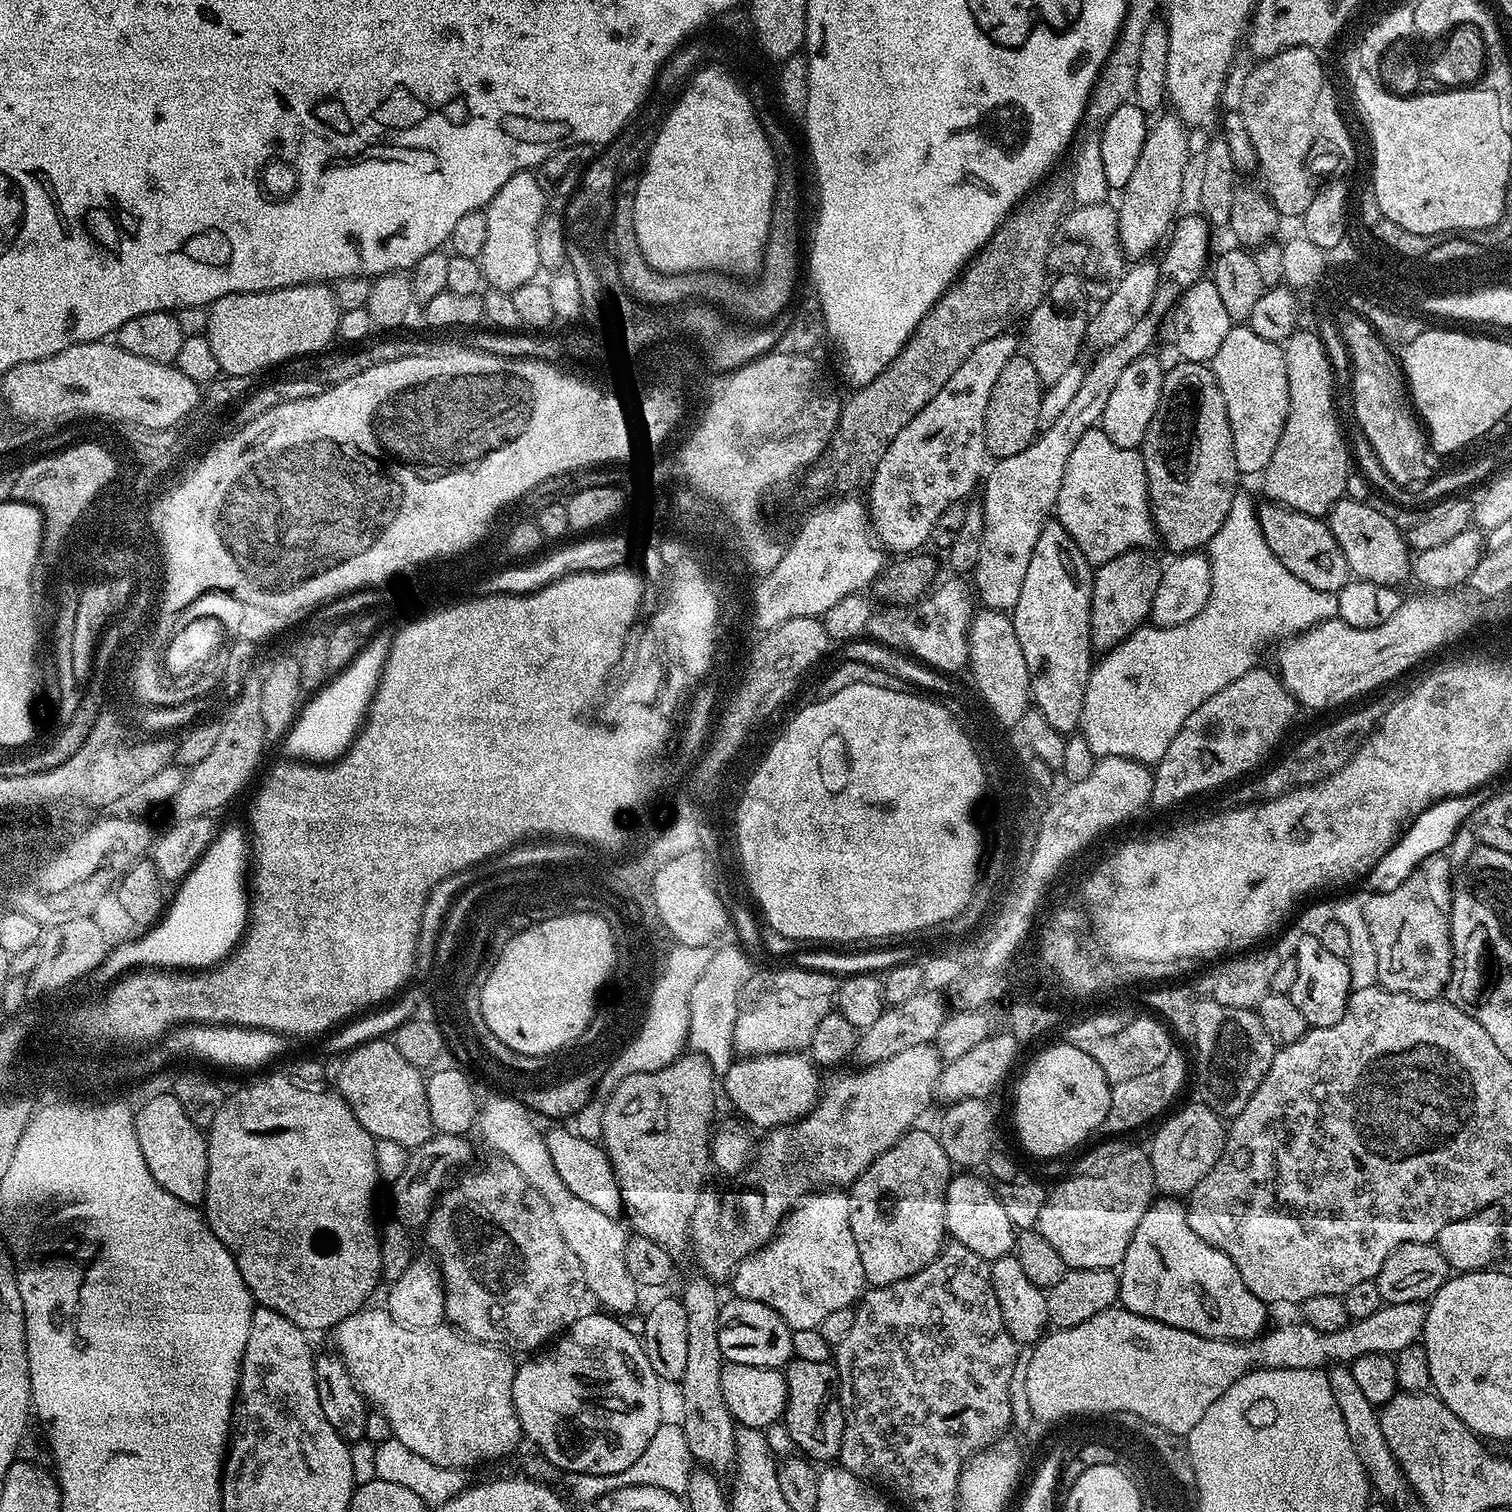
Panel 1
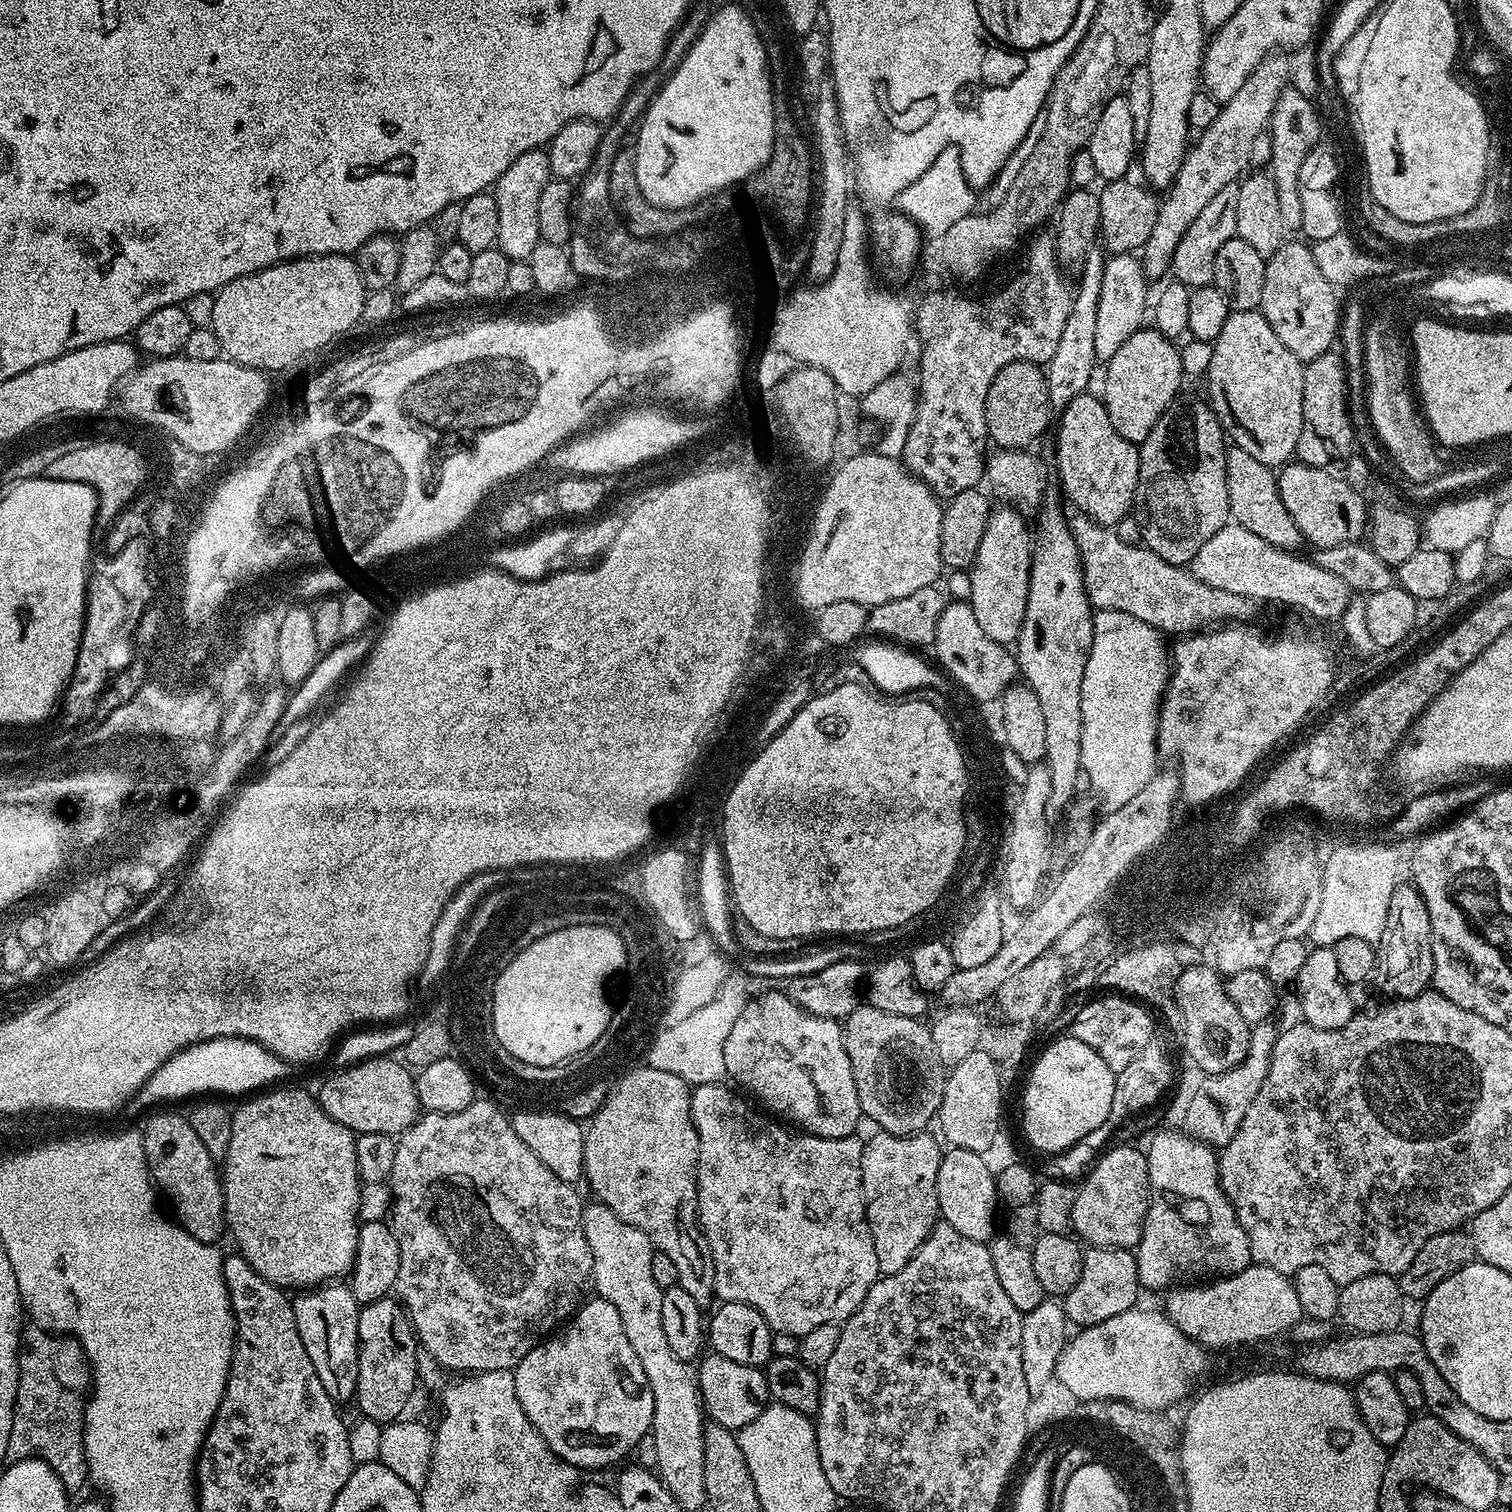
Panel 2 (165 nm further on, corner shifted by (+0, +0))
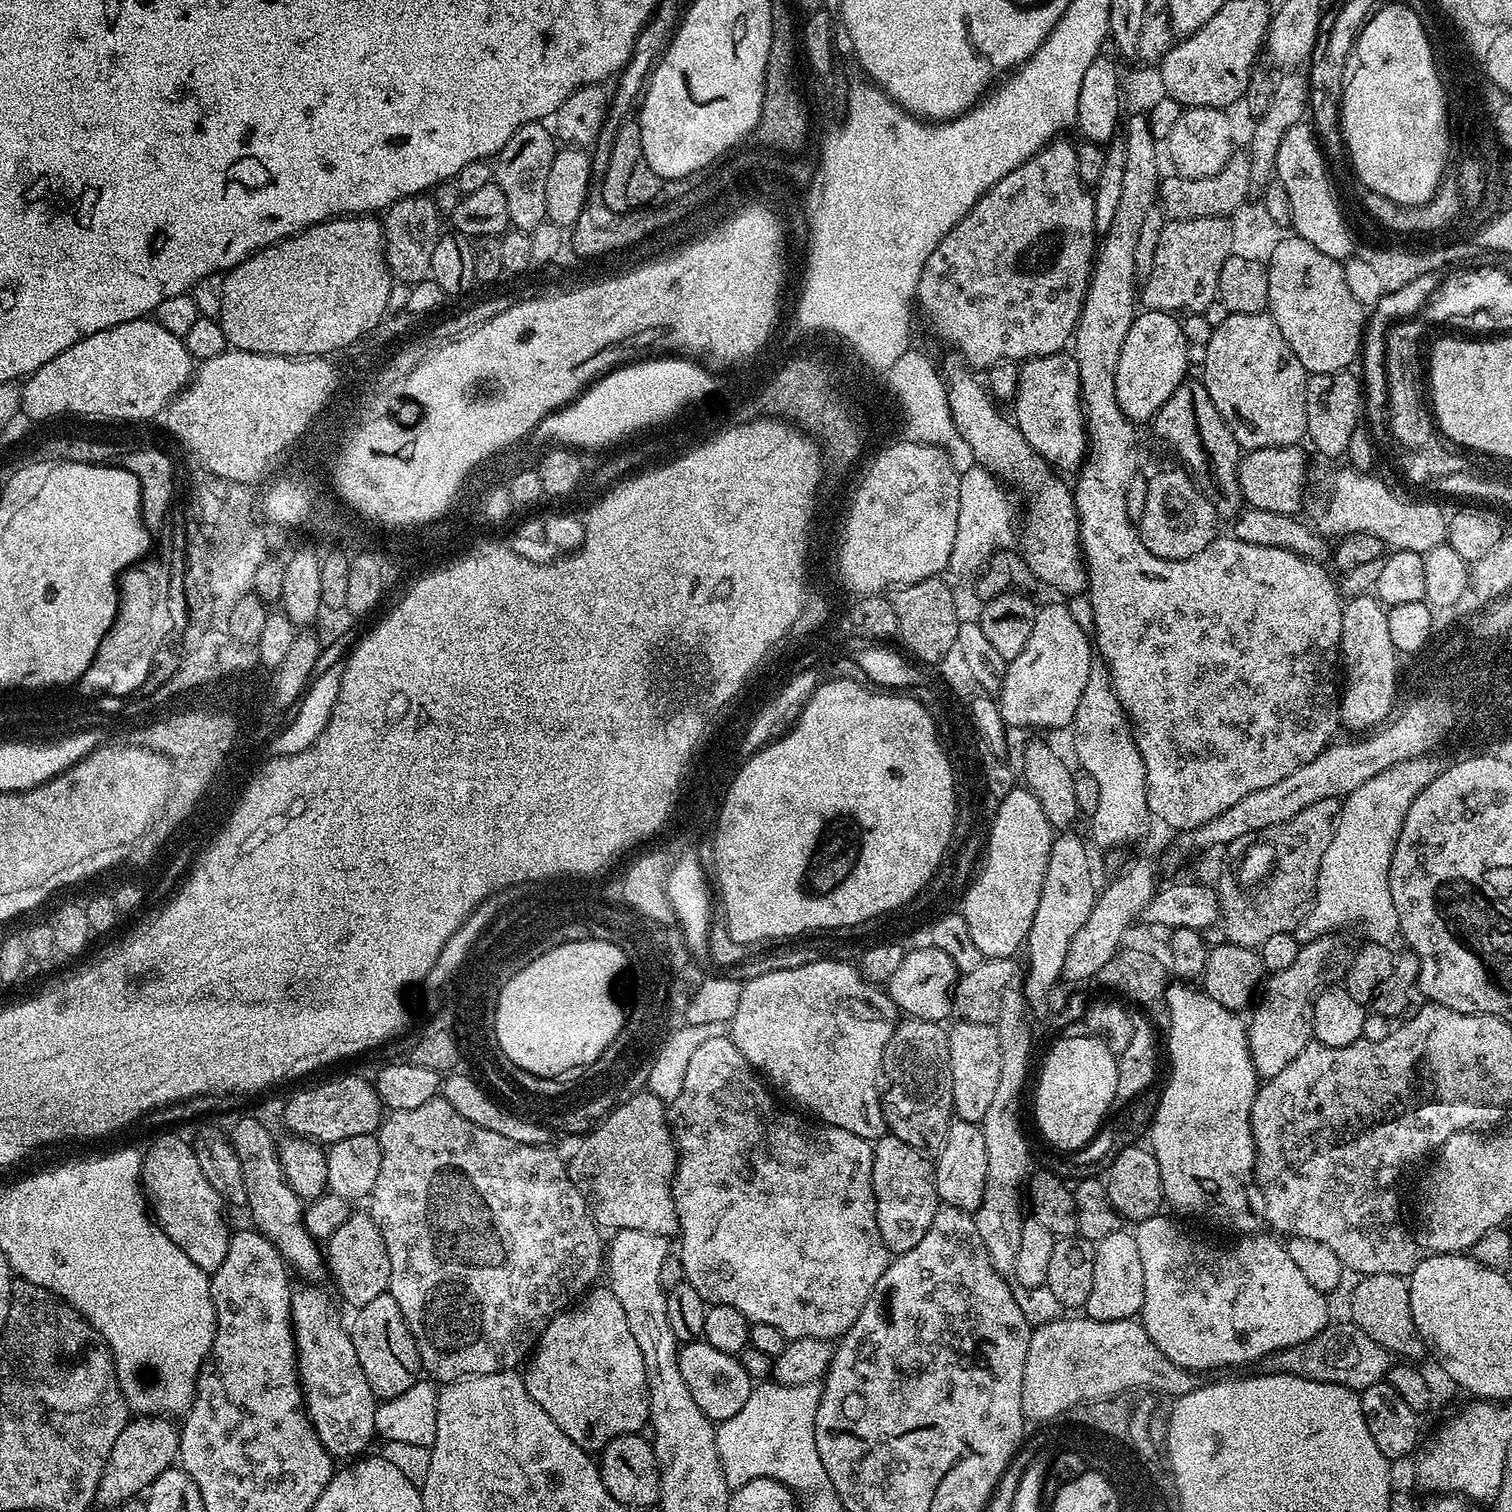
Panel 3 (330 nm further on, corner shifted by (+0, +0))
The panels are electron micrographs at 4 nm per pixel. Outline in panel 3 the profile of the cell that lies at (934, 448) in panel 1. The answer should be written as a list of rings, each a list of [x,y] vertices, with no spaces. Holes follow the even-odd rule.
[[[1057,138],[1045,146],[1041,152],[1034,154],[1018,170],[1014,170],[999,180],[994,187],[984,194],[972,209],[948,231],[946,238],[938,242],[934,254],[930,254],[928,265],[922,270],[920,281],[916,287],[915,299],[920,300],[930,323],[936,327],[936,332],[948,344],[953,344],[970,363],[973,369],[988,370],[993,365],[1005,362],[1023,362],[1032,360],[1035,356],[1049,356],[1055,352],[1063,352],[1073,339],[1076,323],[1080,320],[1080,311],[1084,309],[1084,295],[1088,293],[1088,281],[1092,278],[1092,265],[1098,251],[1098,233],[1094,220],[1095,195],[1089,185],[1082,182],[1078,174],[1076,161],[1077,145],[1067,144],[1064,138]]]

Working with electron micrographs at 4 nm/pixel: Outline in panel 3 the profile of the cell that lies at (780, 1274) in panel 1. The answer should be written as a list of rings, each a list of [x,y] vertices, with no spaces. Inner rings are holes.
[[[710,1035],[708,1040],[702,1042],[702,1046],[698,1046],[698,1050],[694,1050],[690,1062],[686,1065],[686,1079],[682,1082],[682,1094],[678,1094],[678,1098],[670,1101],[670,1127],[672,1130],[672,1139],[676,1141],[678,1149],[676,1174],[672,1177],[672,1196],[676,1199],[676,1217],[680,1223],[680,1231],[678,1233],[680,1249],[678,1249],[678,1255],[682,1262],[684,1279],[690,1286],[694,1286],[694,1290],[698,1290],[700,1297],[709,1305],[725,1304],[726,1306],[734,1306],[734,1310],[741,1312],[752,1324],[767,1322],[769,1326],[774,1326],[777,1330],[782,1330],[782,1334],[788,1340],[797,1340],[798,1338],[826,1338],[827,1340],[835,1341],[837,1338],[843,1336],[846,1330],[850,1330],[850,1326],[854,1326],[854,1318],[858,1318],[858,1314],[862,1314],[862,1306],[866,1306],[866,1298],[870,1298],[874,1286],[878,1286],[878,1278],[882,1278],[882,1274],[888,1268],[888,1261],[890,1259],[889,1250],[882,1242],[882,1234],[878,1230],[878,1218],[876,1217],[876,1199],[874,1198],[874,1186],[872,1185],[872,1149],[874,1144],[873,1141],[866,1138],[858,1138],[858,1134],[850,1134],[850,1130],[829,1128],[819,1122],[803,1124],[800,1121],[801,1113],[799,1111],[791,1110],[792,1112],[787,1112],[786,1109],[779,1108],[772,1101],[771,1095],[773,1096],[773,1093],[770,1091],[769,1085],[761,1079],[756,1069],[752,1067],[752,1064],[746,1062],[746,1058],[742,1058],[738,1046],[734,1046],[734,1042],[727,1035]]]

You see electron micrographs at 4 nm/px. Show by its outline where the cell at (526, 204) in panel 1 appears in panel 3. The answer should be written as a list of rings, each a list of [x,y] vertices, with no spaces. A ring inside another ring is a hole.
[[[547,123],[523,124],[510,142],[494,157],[494,183],[506,197],[510,209],[510,225],[515,231],[531,234],[546,220],[546,178],[550,178],[550,162],[554,162],[558,141]]]

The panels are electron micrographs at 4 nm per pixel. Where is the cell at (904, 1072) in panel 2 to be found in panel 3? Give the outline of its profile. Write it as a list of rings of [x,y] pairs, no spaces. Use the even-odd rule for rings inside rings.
[[[901,1019],[884,1048],[882,1076],[886,1081],[882,1103],[888,1132],[922,1153],[939,1153],[954,1119],[948,1028],[934,1020]]]

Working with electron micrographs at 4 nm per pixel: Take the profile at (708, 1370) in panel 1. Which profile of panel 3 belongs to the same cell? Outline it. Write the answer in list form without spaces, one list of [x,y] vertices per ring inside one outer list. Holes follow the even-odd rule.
[[[641,1090],[630,1099],[616,1105],[576,1148],[572,1160],[567,1161],[568,1173],[583,1194],[588,1209],[597,1225],[604,1230],[646,1230],[650,1234],[658,1234],[672,1238],[680,1231],[680,1223],[676,1217],[676,1199],[672,1196],[672,1177],[676,1174],[678,1149],[672,1139],[670,1116],[666,1111],[665,1101],[654,1093]]]

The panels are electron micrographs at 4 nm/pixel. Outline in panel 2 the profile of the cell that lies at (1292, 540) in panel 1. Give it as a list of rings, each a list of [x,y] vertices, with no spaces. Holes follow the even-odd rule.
[[[1235,446],[1227,449],[1226,486],[1230,494],[1231,519],[1274,547],[1296,550],[1302,544],[1302,537],[1298,526],[1294,526],[1294,518],[1290,518],[1290,510],[1286,510],[1282,502],[1276,488],[1277,479],[1277,473],[1273,469],[1258,462],[1258,458],[1246,454],[1246,450]]]

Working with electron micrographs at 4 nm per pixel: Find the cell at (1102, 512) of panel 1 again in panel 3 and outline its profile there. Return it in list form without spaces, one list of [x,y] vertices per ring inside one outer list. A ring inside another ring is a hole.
[[[1063,351],[1023,361],[1019,365],[1014,404],[1014,423],[1022,438],[1026,438],[1029,446],[1043,460],[1057,469],[1076,470],[1083,465],[1088,455],[1088,430],[1080,399],[1080,375],[1075,355]]]

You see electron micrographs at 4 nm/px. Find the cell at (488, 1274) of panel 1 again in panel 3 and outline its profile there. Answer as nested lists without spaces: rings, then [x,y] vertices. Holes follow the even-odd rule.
[[[443,1098],[422,1102],[422,1106],[414,1106],[414,1110],[389,1111],[380,1122],[378,1139],[382,1146],[382,1170],[378,1170],[378,1178],[374,1182],[370,1214],[378,1230],[382,1230],[382,1242],[386,1242],[386,1254],[390,1254],[388,1291],[392,1293],[394,1302],[398,1302],[398,1310],[402,1310],[402,1318],[406,1318],[406,1326],[418,1346],[421,1369],[429,1372],[433,1381],[439,1382],[515,1369],[516,1363],[520,1359],[523,1361],[535,1349],[540,1335],[559,1312],[579,1301],[597,1283],[596,1275],[599,1272],[601,1275],[606,1260],[602,1240],[600,1244],[601,1229],[578,1186],[574,1186],[565,1157],[560,1157],[552,1146],[514,1142],[510,1138],[502,1138],[502,1134],[494,1134],[494,1130],[476,1126],[458,1114],[458,1110],[454,1110],[454,1106]]]

